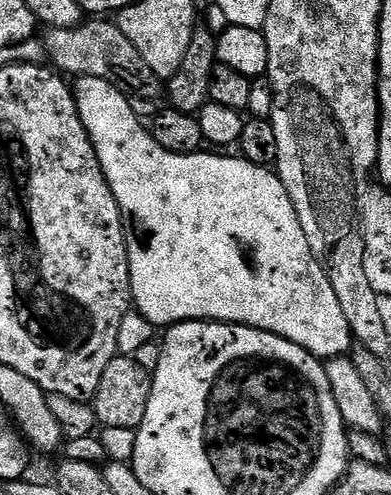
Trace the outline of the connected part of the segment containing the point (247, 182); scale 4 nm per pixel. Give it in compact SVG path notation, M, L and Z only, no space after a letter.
M82 76L76 82L78 111L98 153L104 176L112 188L112 196L116 196L116 204L120 204L122 221L126 223L126 247L130 261L130 296L139 314L145 316L156 328L169 328L178 322L234 322L238 326L251 326L264 332L272 332L276 336L284 336L284 340L292 340L292 344L300 344L317 358L329 360L349 355L352 350L352 331L348 324L348 316L344 316L344 308L340 308L340 300L336 300L336 292L332 292L332 284L328 280L326 270L315 258L304 232L300 228L300 220L296 216L296 208L292 204L292 196L288 196L288 188L284 188L273 169L257 166L241 156L225 158L225 153L212 152L206 154L173 154L168 152L154 139L147 123L138 118L132 110L130 98L122 94L108 80L100 80Z

